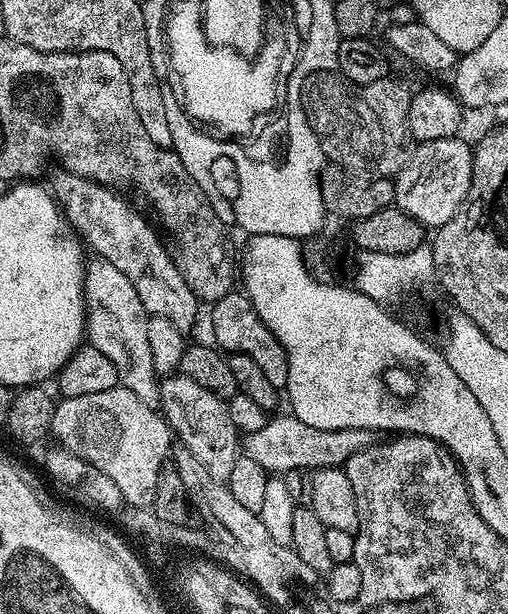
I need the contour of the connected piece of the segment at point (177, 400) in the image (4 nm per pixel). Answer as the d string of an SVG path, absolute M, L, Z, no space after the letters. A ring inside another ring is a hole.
M174 374L166 375L160 381L159 400L168 427L178 436L180 443L189 448L215 480L225 484L239 457L237 448L241 446L236 425L229 417L226 399L214 396L188 377Z

